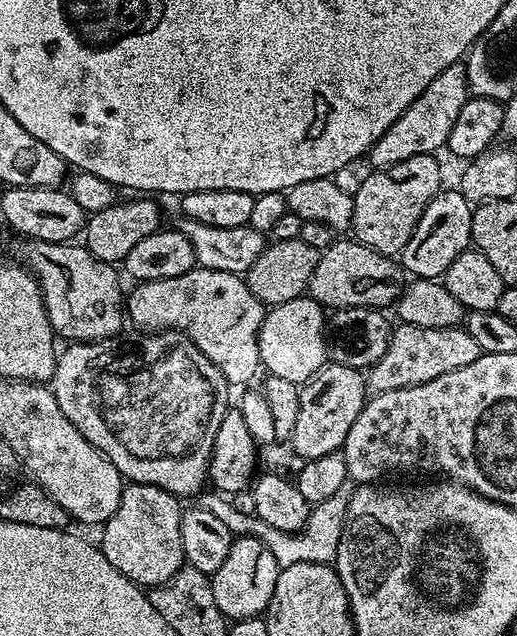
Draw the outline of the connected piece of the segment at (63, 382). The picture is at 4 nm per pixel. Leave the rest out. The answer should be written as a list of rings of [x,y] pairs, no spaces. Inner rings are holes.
[[[167,329],[161,333],[146,333],[141,337],[143,339],[138,343],[138,360],[135,363],[122,363],[121,357],[118,356],[118,347],[114,343],[104,343],[104,341],[95,343],[71,342],[67,346],[70,348],[59,354],[58,364],[54,370],[52,390],[56,397],[56,405],[60,405],[64,417],[68,417],[68,421],[72,421],[72,425],[76,425],[76,429],[80,429],[80,433],[84,433],[84,438],[93,447],[100,449],[100,453],[104,453],[104,457],[108,457],[108,461],[112,461],[112,465],[116,465],[123,480],[131,483],[143,483],[144,485],[156,485],[179,497],[194,495],[202,486],[204,488],[207,486],[210,454],[212,453],[212,445],[216,441],[216,429],[220,429],[220,421],[224,421],[227,411],[231,410],[232,407],[232,399],[230,403],[231,384],[226,382],[224,373],[220,373],[220,369],[216,369],[216,365],[212,365],[212,361],[208,361],[208,357],[204,357],[204,353],[200,353],[200,349],[196,349],[193,341],[182,332]]]

